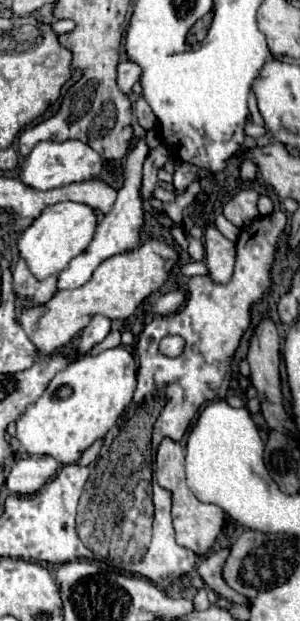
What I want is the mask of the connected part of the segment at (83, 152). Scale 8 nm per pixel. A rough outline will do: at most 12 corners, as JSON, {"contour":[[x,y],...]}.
{"contour":[[80,140],[38,142],[20,166],[34,190],[84,182],[102,172]]}

